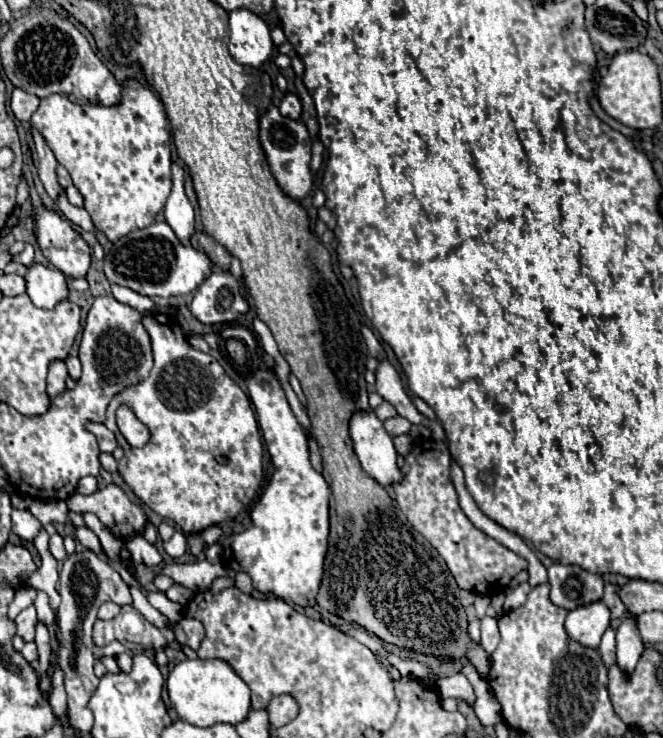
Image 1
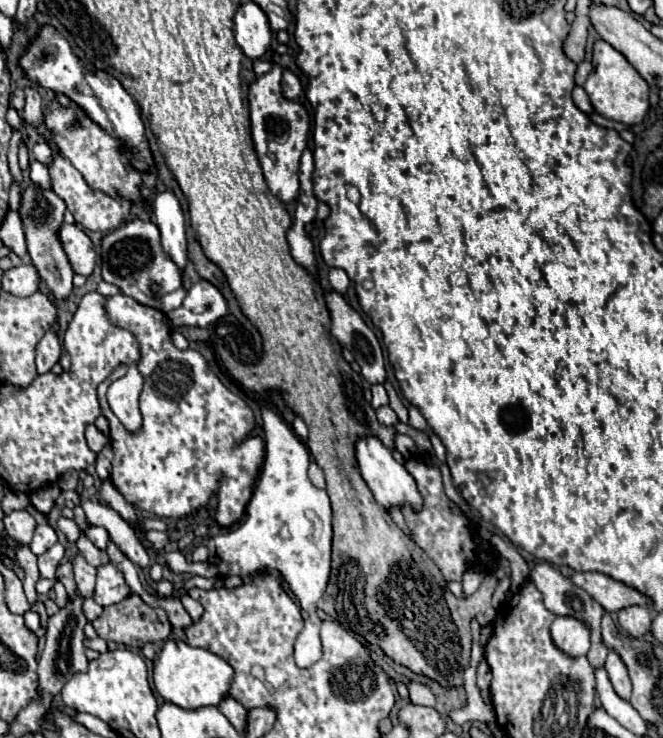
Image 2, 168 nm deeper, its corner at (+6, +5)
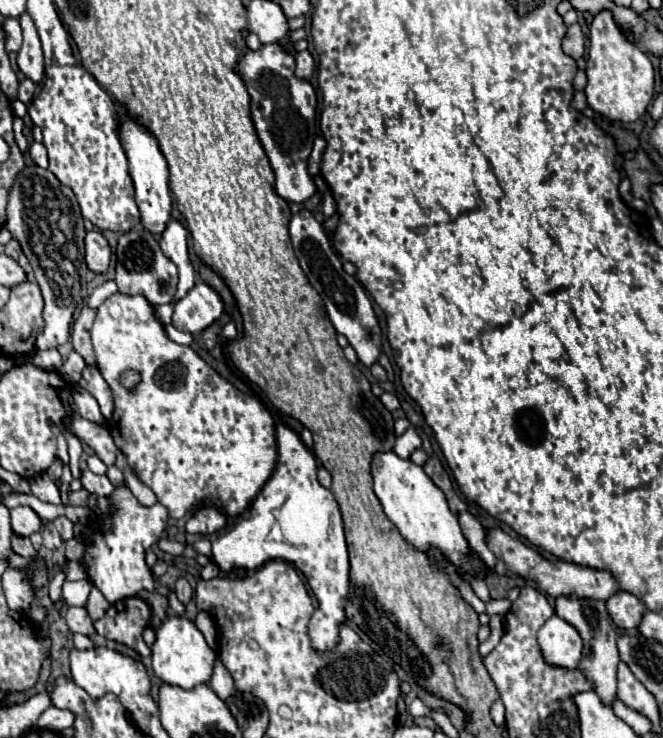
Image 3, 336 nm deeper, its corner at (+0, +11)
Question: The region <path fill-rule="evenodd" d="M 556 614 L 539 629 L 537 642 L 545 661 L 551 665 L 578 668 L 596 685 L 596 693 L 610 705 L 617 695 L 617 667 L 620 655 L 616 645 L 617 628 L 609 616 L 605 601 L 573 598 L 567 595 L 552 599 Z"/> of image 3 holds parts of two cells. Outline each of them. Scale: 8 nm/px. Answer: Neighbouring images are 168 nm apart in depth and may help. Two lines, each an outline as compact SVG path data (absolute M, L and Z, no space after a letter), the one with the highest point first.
M567 595L552 599L556 615L573 625L583 640L583 651L578 669L596 685L596 693L610 705L617 695L617 667L620 655L616 645L617 628L609 616L605 601L589 598L573 598Z
M554 614L539 629L537 642L545 661L551 665L578 668L583 651L583 640L577 629Z

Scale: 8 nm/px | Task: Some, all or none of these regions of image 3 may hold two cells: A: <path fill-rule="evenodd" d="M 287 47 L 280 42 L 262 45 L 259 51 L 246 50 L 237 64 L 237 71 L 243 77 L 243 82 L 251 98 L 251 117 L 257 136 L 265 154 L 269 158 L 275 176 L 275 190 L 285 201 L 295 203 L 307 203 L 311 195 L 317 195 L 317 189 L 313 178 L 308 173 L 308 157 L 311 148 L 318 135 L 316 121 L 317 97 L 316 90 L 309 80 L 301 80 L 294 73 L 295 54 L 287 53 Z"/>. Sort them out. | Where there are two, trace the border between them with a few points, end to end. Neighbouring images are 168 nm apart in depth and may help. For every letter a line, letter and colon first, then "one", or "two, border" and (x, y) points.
A: one

